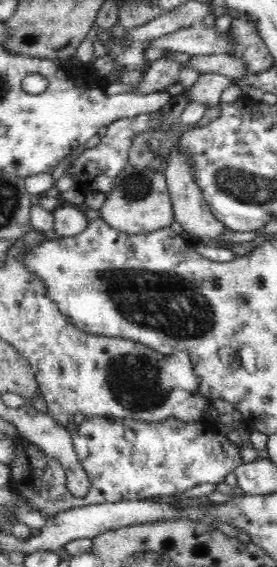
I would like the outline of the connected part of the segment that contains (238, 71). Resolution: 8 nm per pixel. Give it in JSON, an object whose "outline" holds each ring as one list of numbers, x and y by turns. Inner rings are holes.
{"outline":[[235,54,192,56,187,67,202,73,221,73,230,78,242,79,247,75,245,65]]}

